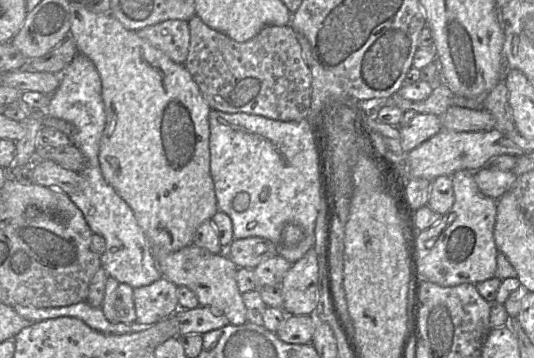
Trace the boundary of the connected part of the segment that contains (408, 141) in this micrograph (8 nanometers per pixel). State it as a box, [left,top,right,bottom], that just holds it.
[398,113,443,153]

